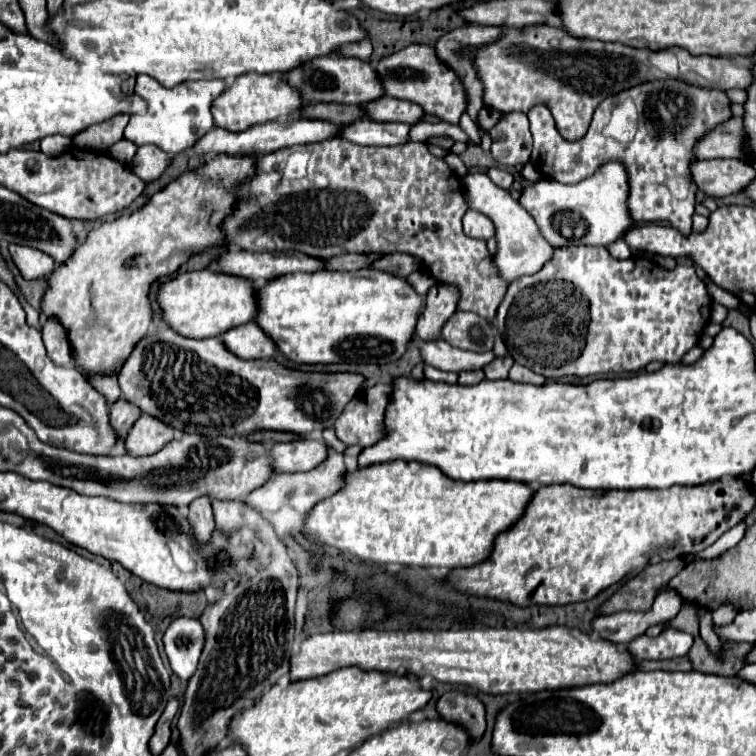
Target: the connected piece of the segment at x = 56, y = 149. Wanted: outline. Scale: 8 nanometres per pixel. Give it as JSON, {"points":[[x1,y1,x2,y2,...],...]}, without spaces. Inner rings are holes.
{"points":[[46,136,42,140,42,152,48,156,62,154,68,146,72,146,72,138,66,138,66,136]]}

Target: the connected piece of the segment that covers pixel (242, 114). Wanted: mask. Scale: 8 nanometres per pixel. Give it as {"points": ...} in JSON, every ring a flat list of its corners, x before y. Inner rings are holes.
{"points":[[242,74,228,84,228,90,212,102,214,124,230,132,242,132,254,124,264,124,270,120,292,116,300,110,304,100,296,90,292,90,286,80,278,74]]}

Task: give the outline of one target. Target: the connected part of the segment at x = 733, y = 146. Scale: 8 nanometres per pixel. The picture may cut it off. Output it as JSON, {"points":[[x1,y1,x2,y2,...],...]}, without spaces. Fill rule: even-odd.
{"points":[[738,112,718,124,714,130,706,132,700,140,696,140,692,154,696,160,706,158,744,158,744,136,742,136,742,118]]}

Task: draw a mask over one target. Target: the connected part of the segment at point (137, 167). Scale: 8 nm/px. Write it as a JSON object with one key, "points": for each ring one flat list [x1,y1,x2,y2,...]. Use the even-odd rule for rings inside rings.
{"points":[[146,144,146,146,140,146,136,156,132,158,132,164,130,164,130,170,142,178,144,182,150,182,154,178,158,178,164,168,168,166,168,156,164,150,160,150,158,146,152,146,152,144]]}

